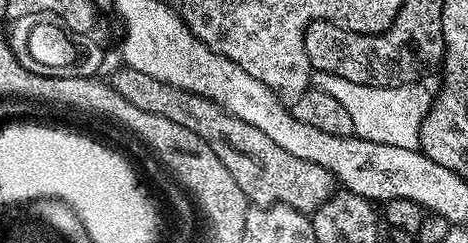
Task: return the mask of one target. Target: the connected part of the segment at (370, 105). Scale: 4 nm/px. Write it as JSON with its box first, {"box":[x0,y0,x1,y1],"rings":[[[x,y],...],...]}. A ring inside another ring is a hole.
{"box":[312,70,433,149],"rings":[[[316,70],[312,73],[312,85],[320,93],[337,100],[350,118],[356,137],[373,140],[374,143],[393,147],[416,149],[420,142],[421,124],[430,110],[433,96],[419,83],[403,83],[399,86],[373,86],[357,84],[334,76],[333,73]]]}

